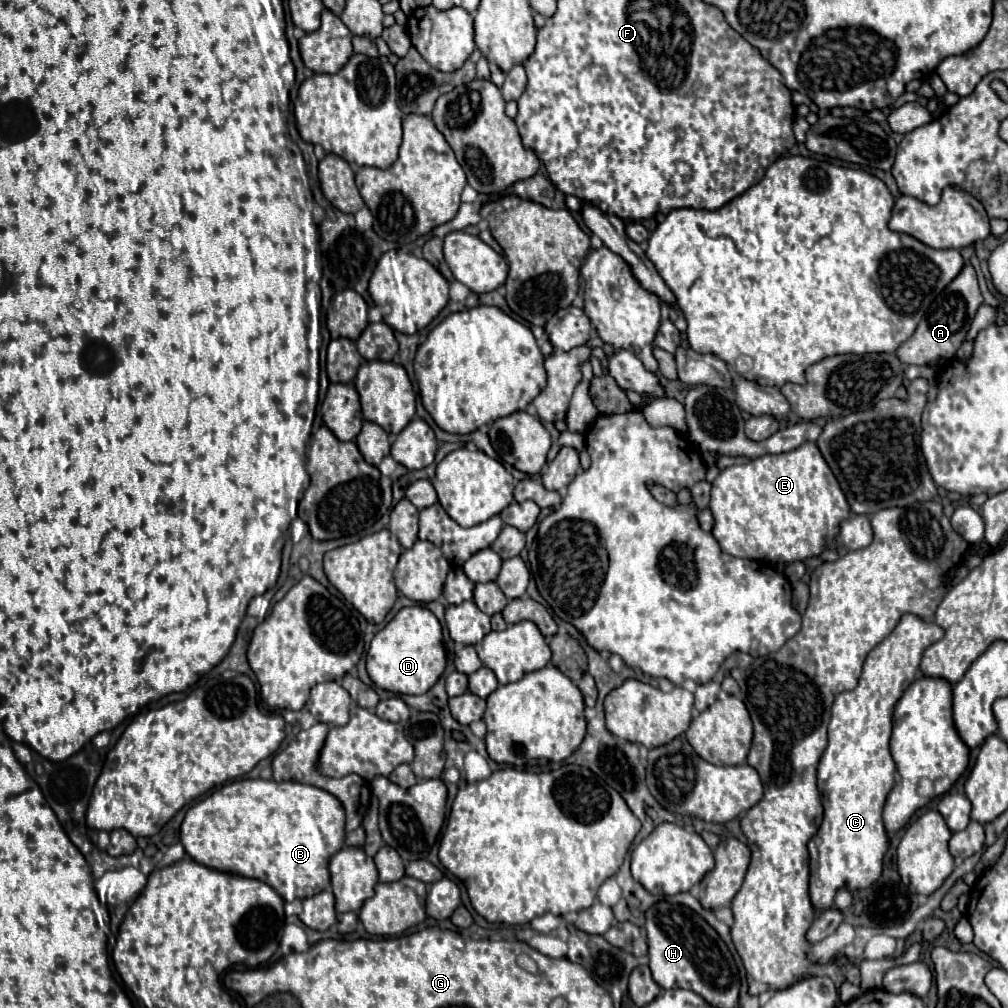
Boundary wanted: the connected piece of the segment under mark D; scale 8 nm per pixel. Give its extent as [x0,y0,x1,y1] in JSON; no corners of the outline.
[366,606,446,694]

